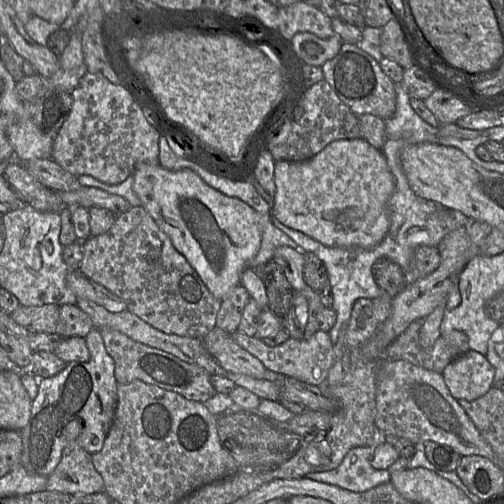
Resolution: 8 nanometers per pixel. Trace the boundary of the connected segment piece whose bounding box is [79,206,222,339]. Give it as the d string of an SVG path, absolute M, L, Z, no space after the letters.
M143 206L131 207L128 211L116 214L115 223L104 234L90 236L83 242L83 259L80 271L123 299L127 310L151 326L168 334L203 339L216 327L216 319L222 300L215 298L208 290L198 273L186 258L173 246Z

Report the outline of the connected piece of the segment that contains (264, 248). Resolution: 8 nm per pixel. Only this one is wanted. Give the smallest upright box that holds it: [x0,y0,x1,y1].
[245,197,303,268]

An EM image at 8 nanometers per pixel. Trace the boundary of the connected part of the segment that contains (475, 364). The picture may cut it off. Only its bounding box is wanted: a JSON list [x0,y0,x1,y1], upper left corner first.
[442,350,495,401]

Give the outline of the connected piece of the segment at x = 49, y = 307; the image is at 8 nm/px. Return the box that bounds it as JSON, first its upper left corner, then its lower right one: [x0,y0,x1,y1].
[10,304,59,333]

